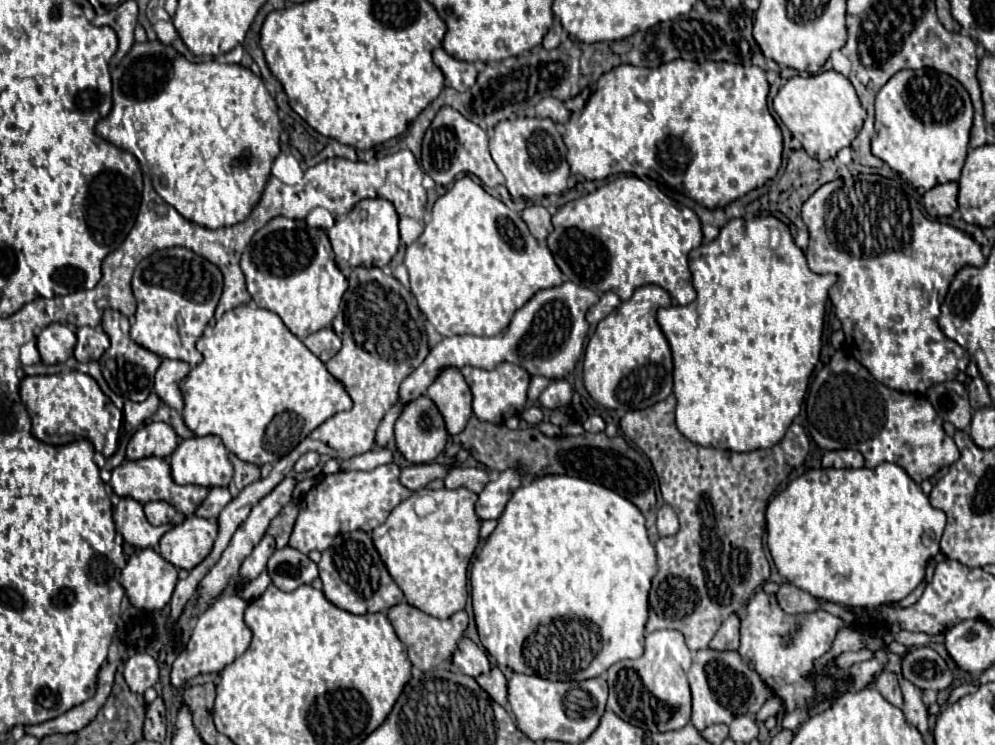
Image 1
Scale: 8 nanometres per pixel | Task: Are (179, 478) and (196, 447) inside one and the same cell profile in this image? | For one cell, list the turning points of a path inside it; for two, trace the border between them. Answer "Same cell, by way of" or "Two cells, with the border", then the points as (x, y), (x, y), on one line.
Same cell, by way of (184, 471)

